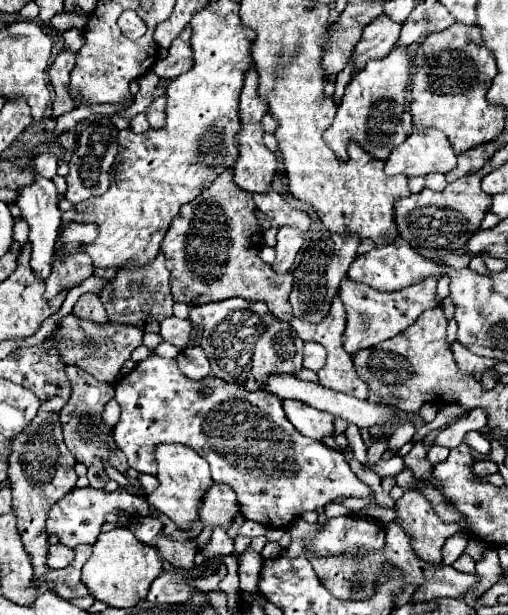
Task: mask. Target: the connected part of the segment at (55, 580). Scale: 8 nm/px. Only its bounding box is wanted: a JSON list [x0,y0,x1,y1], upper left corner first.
[33,545,91,599]

